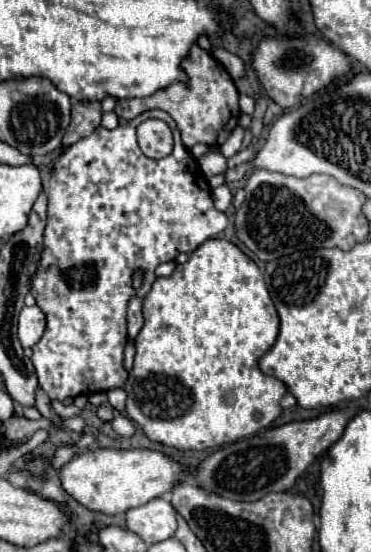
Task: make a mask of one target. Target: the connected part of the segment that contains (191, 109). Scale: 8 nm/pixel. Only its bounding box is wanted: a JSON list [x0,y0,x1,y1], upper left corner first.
[115,44,241,150]

